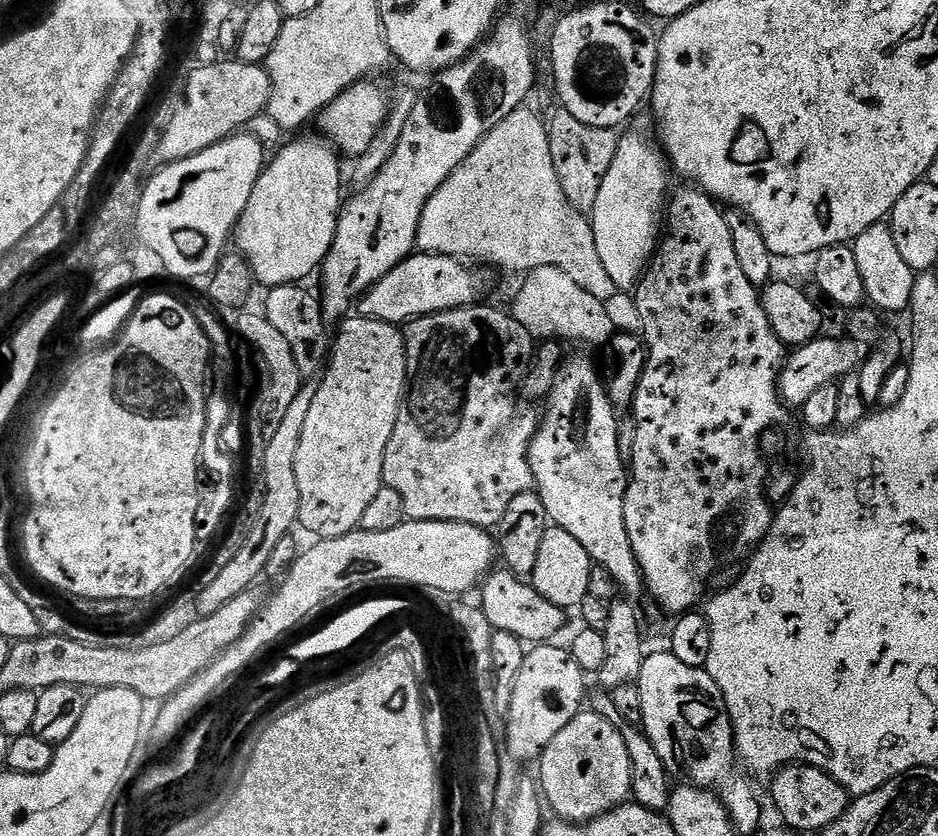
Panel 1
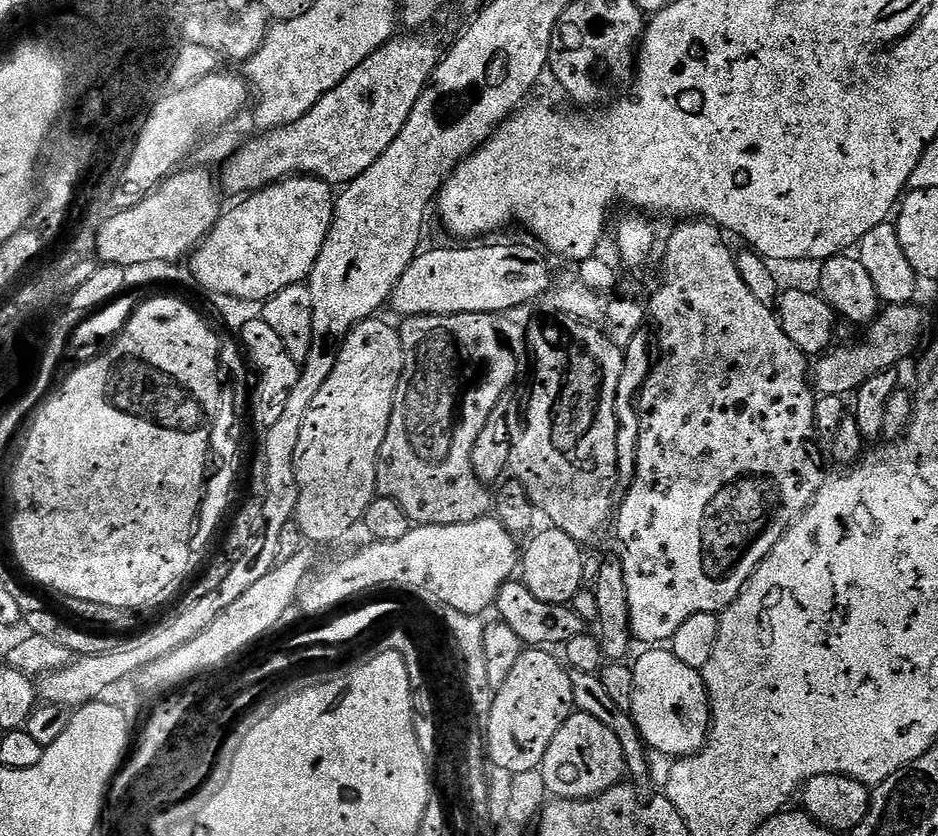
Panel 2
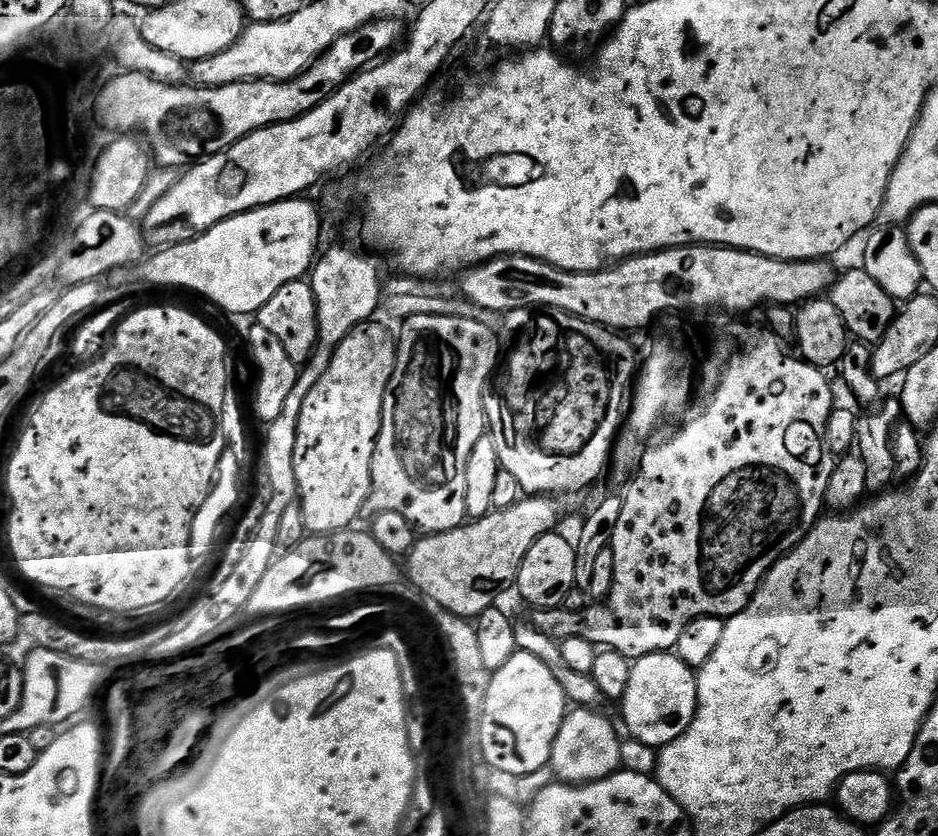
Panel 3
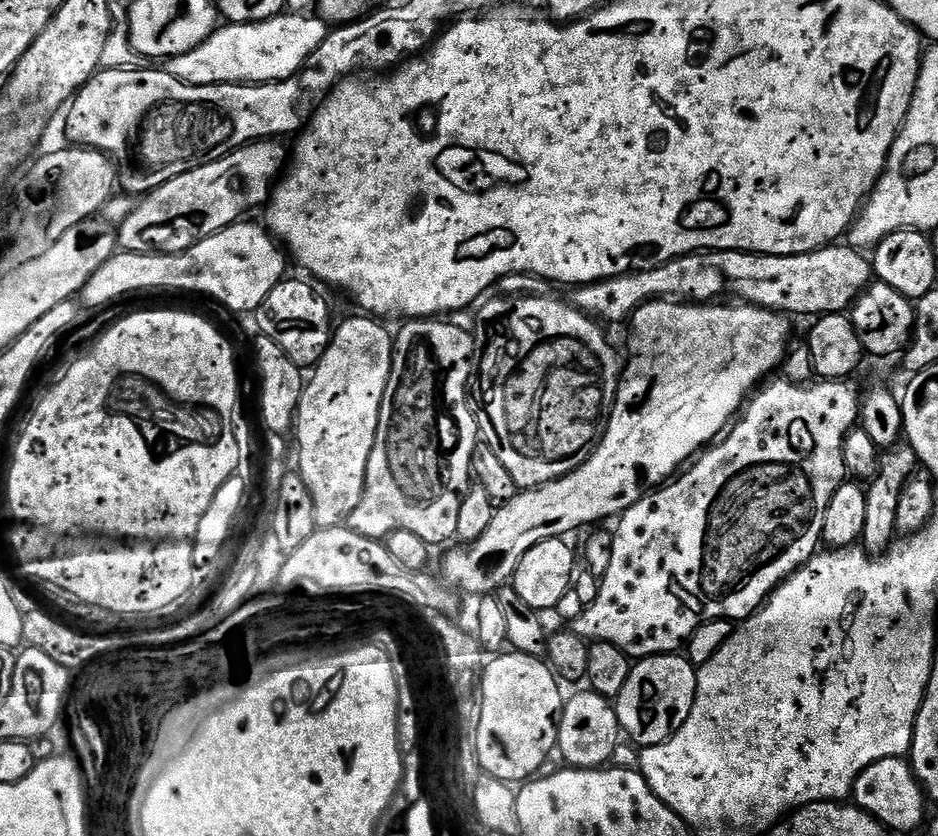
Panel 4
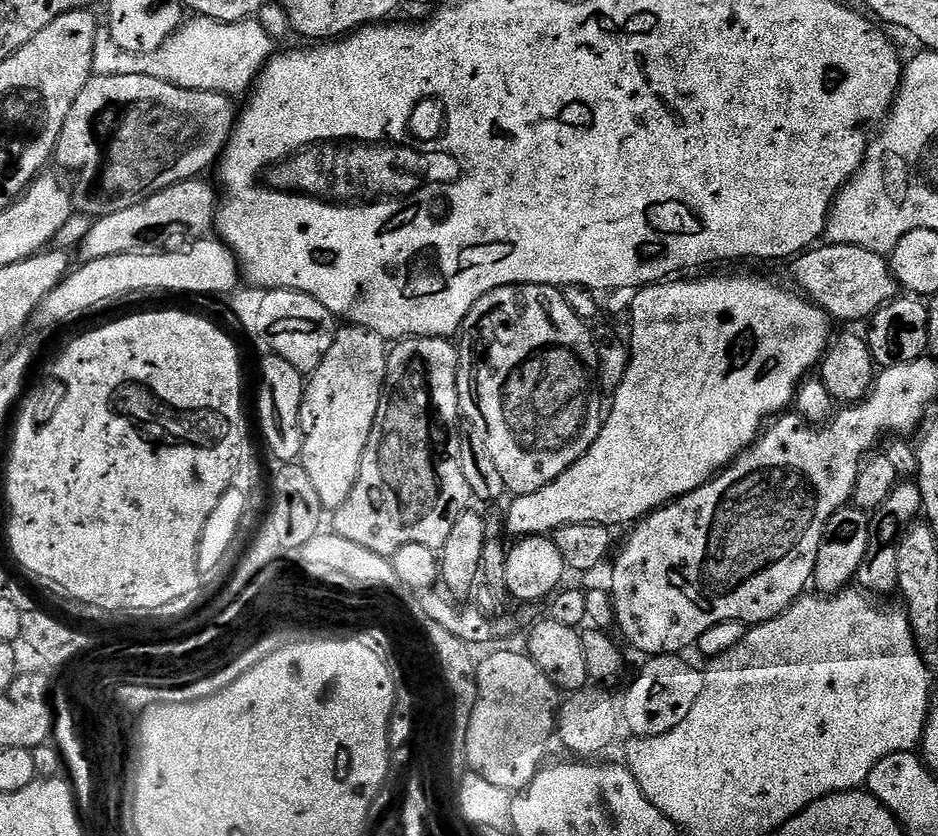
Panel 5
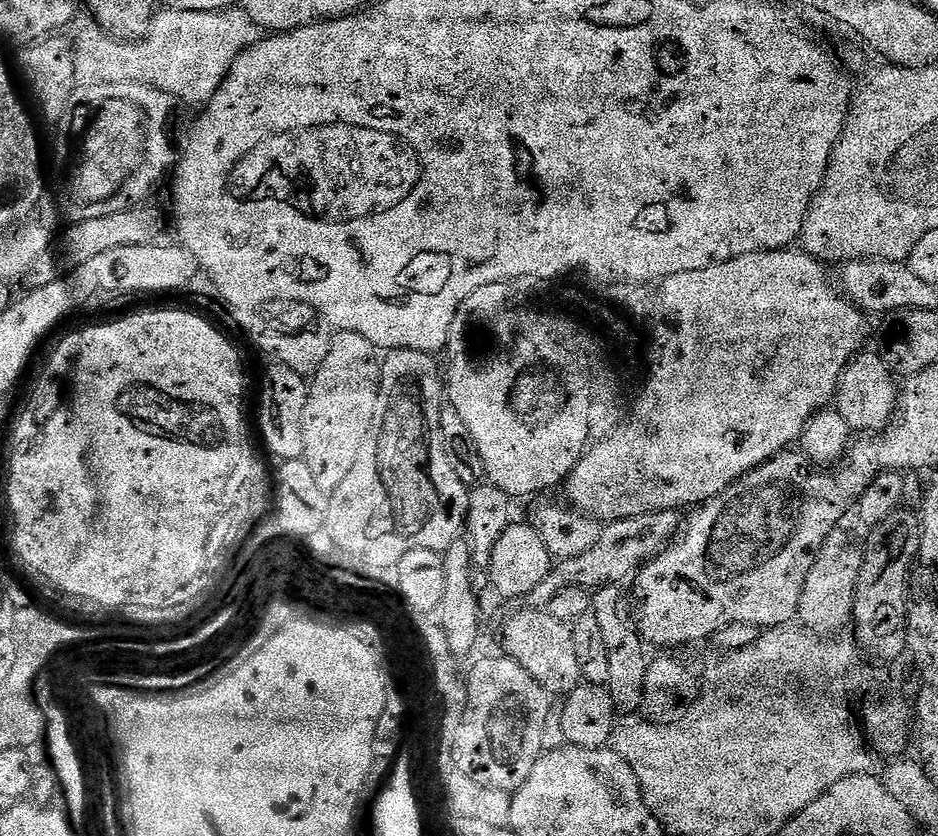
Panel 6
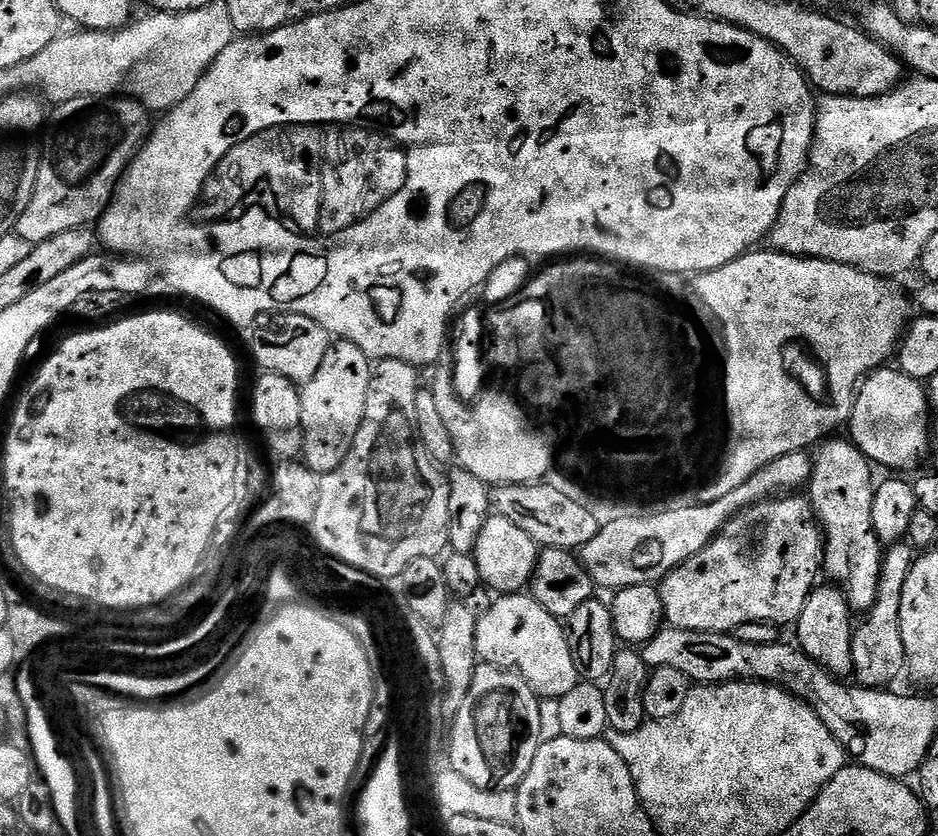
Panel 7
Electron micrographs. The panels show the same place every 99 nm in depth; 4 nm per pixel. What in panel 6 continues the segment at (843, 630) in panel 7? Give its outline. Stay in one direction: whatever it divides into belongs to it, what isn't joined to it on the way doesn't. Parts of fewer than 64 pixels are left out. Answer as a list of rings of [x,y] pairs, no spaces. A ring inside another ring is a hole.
[[[837,530],[826,538],[822,550],[810,568],[806,578],[806,586],[802,586],[802,598],[798,620],[803,627],[812,632],[819,632],[828,638],[839,628],[849,627],[852,624],[852,611],[854,610],[854,594],[858,586],[858,578],[864,561],[864,548],[848,532]]]

